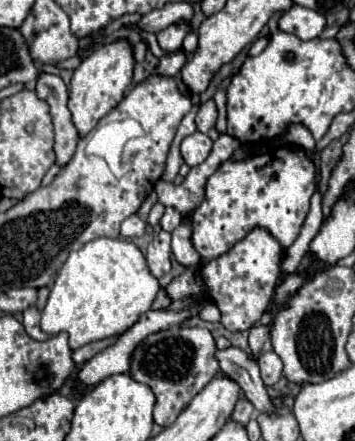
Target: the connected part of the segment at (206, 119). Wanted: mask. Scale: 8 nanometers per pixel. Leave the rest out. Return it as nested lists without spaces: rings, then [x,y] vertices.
[[[209,98],[207,102],[201,104],[195,122],[197,122],[197,130],[199,132],[207,132],[209,128],[215,126],[215,122],[217,122],[217,106],[215,106],[213,98]]]

